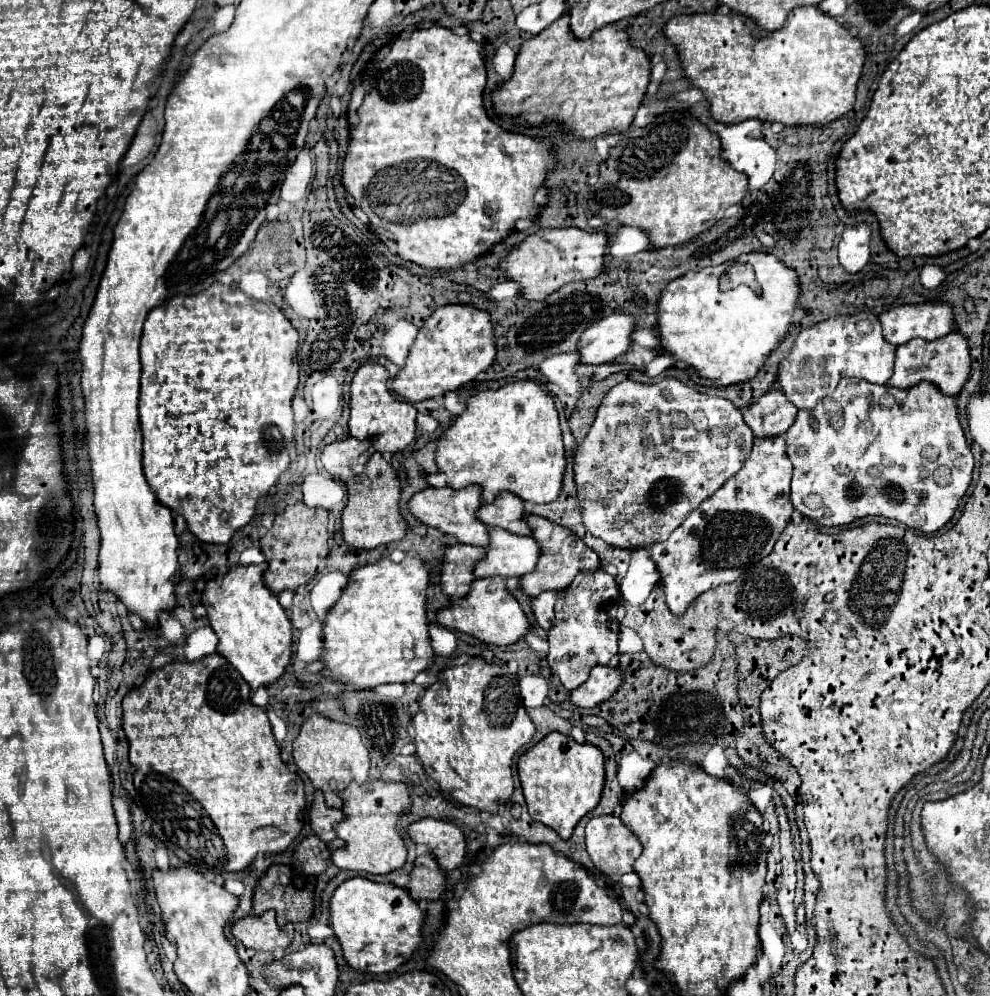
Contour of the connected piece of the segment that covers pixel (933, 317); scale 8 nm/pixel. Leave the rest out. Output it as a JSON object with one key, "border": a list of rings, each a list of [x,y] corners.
{"border":[[[905,304],[879,314],[883,338],[893,346],[903,346],[913,338],[935,340],[951,332],[951,306]]]}

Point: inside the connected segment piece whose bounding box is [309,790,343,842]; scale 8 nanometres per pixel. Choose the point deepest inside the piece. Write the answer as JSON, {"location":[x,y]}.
{"location":[322,818]}

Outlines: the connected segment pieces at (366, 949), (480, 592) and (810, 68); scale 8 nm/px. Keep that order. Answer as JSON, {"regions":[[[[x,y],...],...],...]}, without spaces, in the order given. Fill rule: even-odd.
{"regions":[[[[349,878],[337,886],[329,900],[329,926],[343,948],[347,964],[361,972],[383,974],[399,968],[421,944],[423,912],[405,888],[379,884],[365,878]]],[[[487,576],[487,578],[475,578],[471,582],[471,588],[467,596],[463,596],[459,602],[451,602],[449,606],[441,608],[437,612],[437,622],[445,628],[455,628],[461,632],[467,632],[487,644],[495,646],[509,646],[517,640],[521,640],[529,632],[529,620],[525,612],[521,610],[519,602],[507,592],[505,582],[501,576]]],[[[817,6],[791,10],[781,30],[765,34],[759,40],[755,38],[753,22],[733,12],[675,16],[665,24],[663,34],[675,46],[685,78],[693,88],[703,92],[711,116],[723,124],[761,120],[781,122],[785,126],[825,126],[853,108],[855,86],[865,62],[865,50],[859,38],[851,36],[835,18],[819,12]]]]}

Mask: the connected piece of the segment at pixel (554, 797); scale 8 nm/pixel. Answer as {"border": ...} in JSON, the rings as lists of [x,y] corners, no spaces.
{"border":[[[559,732],[547,734],[541,742],[521,754],[517,772],[531,818],[553,828],[563,840],[571,838],[577,822],[599,804],[605,780],[603,762],[603,752],[597,746],[589,742],[579,744]]]}

